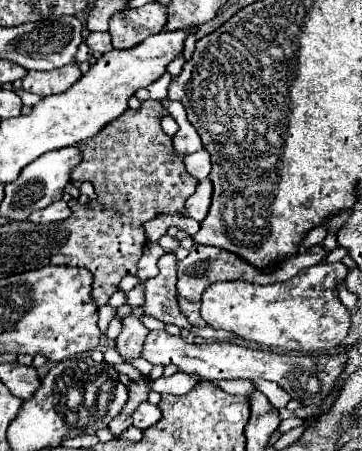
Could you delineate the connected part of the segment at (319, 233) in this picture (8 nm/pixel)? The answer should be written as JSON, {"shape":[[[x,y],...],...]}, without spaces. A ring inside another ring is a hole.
{"shape":[[[314,227],[314,229],[310,229],[308,233],[306,233],[306,237],[302,239],[302,247],[312,247],[312,245],[316,245],[316,243],[322,243],[324,241],[324,237],[326,237],[326,227]]]}

